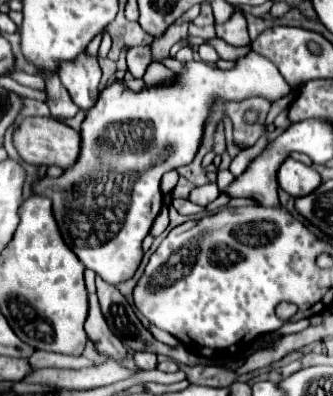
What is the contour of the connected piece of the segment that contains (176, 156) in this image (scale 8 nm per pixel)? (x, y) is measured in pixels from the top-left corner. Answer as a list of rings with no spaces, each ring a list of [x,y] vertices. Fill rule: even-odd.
[[[254,51],[242,57],[230,71],[216,69],[204,61],[190,61],[186,63],[186,73],[178,75],[172,85],[152,87],[138,93],[130,91],[122,81],[114,81],[100,93],[100,99],[82,121],[82,149],[78,163],[74,163],[72,169],[64,169],[64,173],[56,179],[48,175],[40,177],[32,185],[32,193],[52,199],[52,211],[62,239],[76,253],[84,267],[96,271],[96,275],[100,275],[110,285],[124,283],[136,273],[142,261],[142,241],[162,209],[160,179],[166,171],[188,165],[194,159],[210,107],[216,101],[242,101],[248,97],[264,97],[274,103],[290,93],[292,87],[278,73],[274,63],[266,61],[266,57]]]

